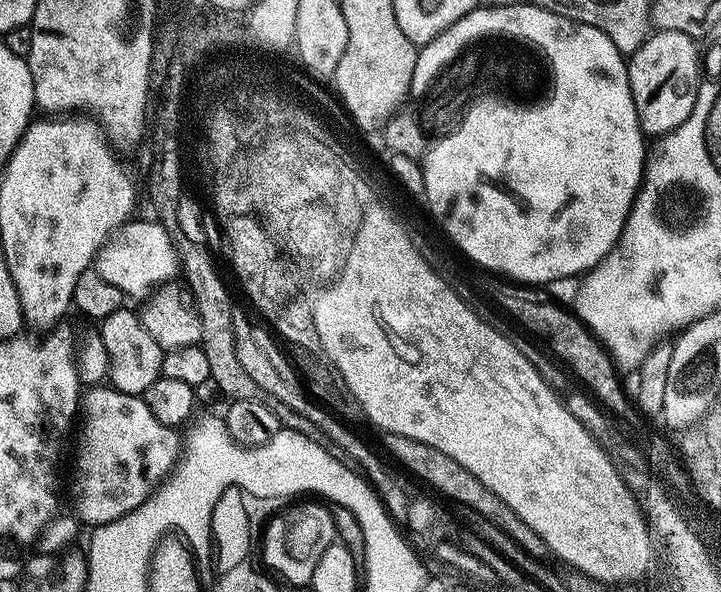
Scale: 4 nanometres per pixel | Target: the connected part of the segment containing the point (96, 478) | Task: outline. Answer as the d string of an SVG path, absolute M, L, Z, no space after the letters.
M92 386L83 393L78 428L79 424L70 502L73 515L84 526L114 522L142 506L154 485L172 470L180 452L177 433L150 414L143 398L122 394L111 386Z

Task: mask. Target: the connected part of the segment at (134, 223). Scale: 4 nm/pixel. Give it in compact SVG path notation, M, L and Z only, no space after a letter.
M152 218L136 219L129 219L112 232L96 249L94 261L95 271L100 272L106 282L118 286L128 298L146 296L153 288L169 283L178 272L178 253L168 229Z

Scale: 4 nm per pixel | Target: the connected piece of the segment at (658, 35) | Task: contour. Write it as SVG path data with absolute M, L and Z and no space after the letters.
M653 31L648 41L637 51L631 53L628 65L628 81L634 98L636 113L640 119L641 129L645 133L663 134L673 132L694 110L696 95L702 79L702 56L696 53L697 41L681 32Z

